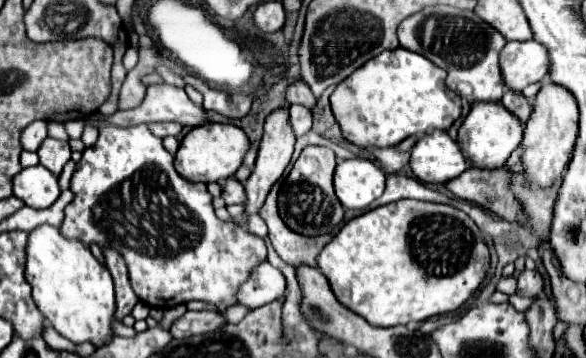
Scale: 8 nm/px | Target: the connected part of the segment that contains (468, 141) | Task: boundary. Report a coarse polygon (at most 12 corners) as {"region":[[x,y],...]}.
{"region":[[474,103],[458,129],[472,167],[504,167],[522,123],[502,103]]}

